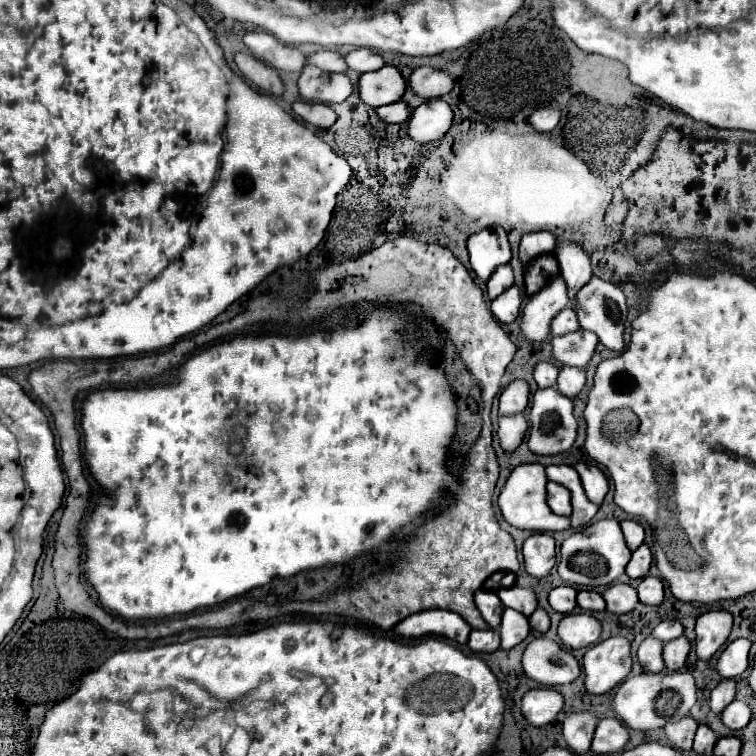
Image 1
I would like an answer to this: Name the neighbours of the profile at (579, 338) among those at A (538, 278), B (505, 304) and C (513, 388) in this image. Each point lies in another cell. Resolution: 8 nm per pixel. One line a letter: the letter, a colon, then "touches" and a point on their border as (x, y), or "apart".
A: apart
B: apart
C: apart

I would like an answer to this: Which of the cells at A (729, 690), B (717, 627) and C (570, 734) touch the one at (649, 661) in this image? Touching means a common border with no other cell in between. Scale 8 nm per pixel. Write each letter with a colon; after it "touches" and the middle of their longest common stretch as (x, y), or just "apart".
A: apart
B: apart
C: apart

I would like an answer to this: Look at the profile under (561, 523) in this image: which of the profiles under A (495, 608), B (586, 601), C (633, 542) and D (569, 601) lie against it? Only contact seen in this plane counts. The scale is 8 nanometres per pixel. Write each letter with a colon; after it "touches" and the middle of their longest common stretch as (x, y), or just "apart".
A: apart
B: apart
C: apart
D: apart

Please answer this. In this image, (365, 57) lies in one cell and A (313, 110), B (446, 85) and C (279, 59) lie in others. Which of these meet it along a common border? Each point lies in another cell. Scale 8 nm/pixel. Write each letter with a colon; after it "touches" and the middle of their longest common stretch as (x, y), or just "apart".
A: apart
B: apart
C: apart

